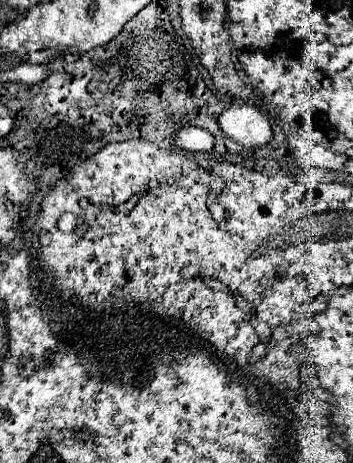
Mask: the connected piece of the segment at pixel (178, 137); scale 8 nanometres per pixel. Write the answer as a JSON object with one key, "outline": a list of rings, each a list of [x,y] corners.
{"outline":[[[185,126],[185,128],[179,128],[173,136],[175,144],[187,152],[209,152],[215,144],[213,136],[203,130],[203,128],[197,128],[197,126]]]}

